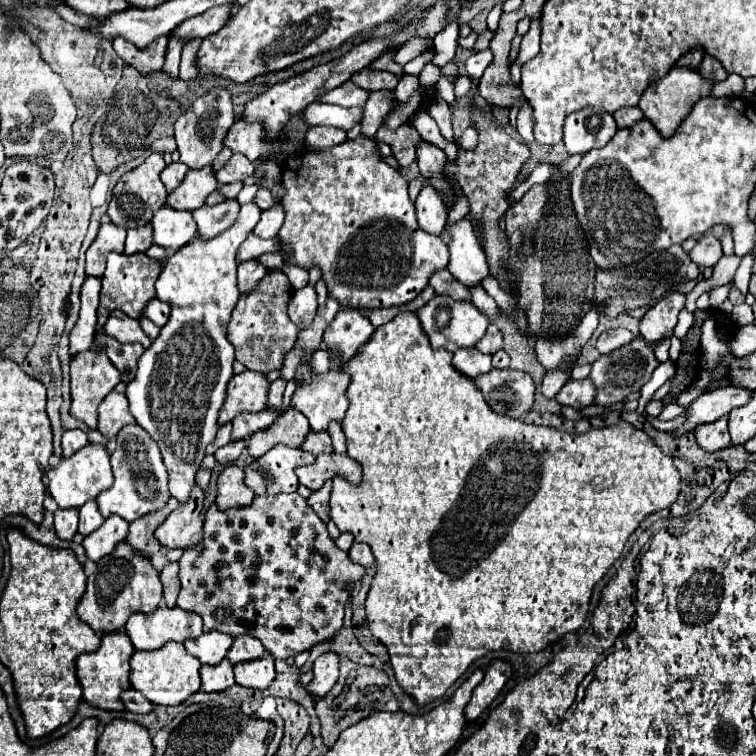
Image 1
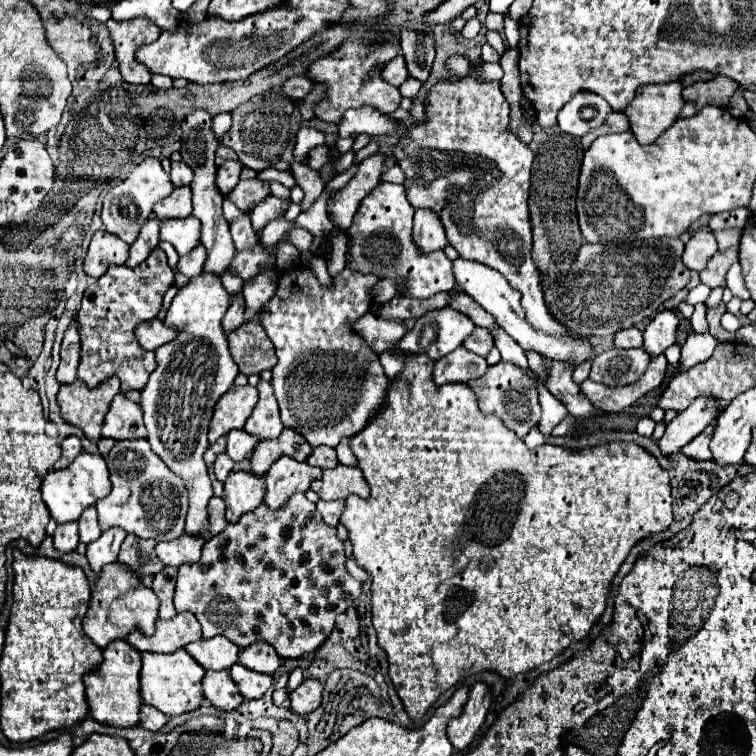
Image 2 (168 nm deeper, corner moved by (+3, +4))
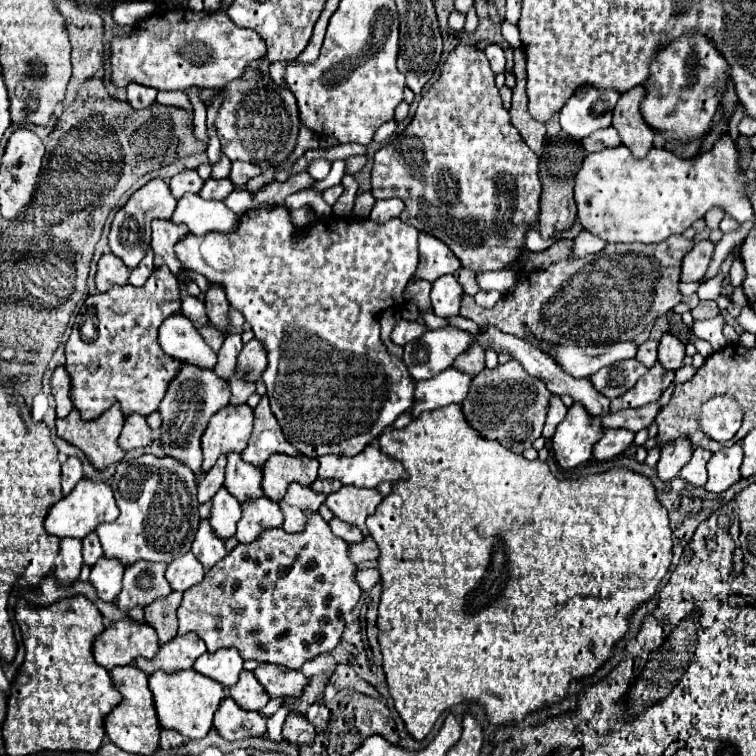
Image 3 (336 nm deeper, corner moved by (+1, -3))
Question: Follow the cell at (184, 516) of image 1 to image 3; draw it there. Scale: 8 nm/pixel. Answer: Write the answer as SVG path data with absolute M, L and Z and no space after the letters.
M186 552L184 556L172 560L166 568L166 580L170 582L172 590L184 592L186 588L198 584L204 578L204 566L192 556L192 552Z

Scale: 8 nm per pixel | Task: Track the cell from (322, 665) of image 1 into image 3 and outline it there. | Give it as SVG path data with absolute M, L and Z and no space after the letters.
M290 712L286 722L284 722L284 730L282 730L284 740L290 740L292 744L310 744L316 736L314 732L314 724L300 712Z

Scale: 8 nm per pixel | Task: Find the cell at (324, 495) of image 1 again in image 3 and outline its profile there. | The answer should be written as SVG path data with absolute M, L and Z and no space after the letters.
M336 516L330 520L330 528L332 528L332 532L334 532L336 536L340 536L342 540L346 540L348 544L362 540L362 532L360 532L358 526L348 524L348 522L344 522L344 520L336 518Z

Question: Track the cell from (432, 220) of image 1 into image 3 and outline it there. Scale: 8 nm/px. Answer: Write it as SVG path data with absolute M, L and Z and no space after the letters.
M420 234L418 248L420 262L414 272L414 278L434 282L436 278L444 274L454 274L460 268L460 260L456 260L456 256L452 256L452 250L442 240L436 240L436 236Z

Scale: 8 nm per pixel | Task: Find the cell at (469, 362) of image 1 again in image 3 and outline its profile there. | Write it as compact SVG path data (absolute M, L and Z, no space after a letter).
M454 366L446 368L434 378L418 380L414 392L416 402L412 406L412 416L418 416L424 410L436 410L448 406L452 402L462 402L470 390L472 380L474 378L470 374L460 372Z

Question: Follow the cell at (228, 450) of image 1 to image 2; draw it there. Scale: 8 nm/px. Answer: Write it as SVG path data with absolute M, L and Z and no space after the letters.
M226 453L218 455L218 459L216 459L216 463L214 463L214 475L216 475L216 479L218 479L220 483L224 483L226 477L230 475L232 467L234 467L234 461L232 461Z

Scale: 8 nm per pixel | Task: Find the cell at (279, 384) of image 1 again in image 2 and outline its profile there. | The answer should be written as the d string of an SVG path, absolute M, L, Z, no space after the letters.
M260 381L256 389L260 393L260 401L254 407L250 419L246 421L244 431L258 437L258 441L278 437L282 433L284 425L280 421L278 403L276 403L276 397L272 393L272 385L268 381Z

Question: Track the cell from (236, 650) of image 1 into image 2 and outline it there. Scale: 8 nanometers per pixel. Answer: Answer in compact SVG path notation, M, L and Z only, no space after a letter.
M256 641L250 647L244 647L240 651L238 661L248 669L254 669L258 673L268 673L268 675L272 675L280 667L280 657L274 651L274 647L262 641Z

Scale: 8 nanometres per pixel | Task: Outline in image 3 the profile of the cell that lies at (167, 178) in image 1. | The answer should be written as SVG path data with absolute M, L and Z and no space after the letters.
M184 170L184 172L176 174L176 176L172 176L172 180L170 180L170 190L172 190L172 196L174 196L174 198L180 198L180 196L184 196L186 192L198 194L200 188L202 188L202 184L204 184L204 180L198 176L196 170Z

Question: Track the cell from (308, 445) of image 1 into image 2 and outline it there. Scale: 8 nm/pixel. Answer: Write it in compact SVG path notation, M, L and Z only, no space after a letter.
M314 447L312 455L308 457L308 465L320 467L320 469L334 469L338 465L336 449L330 447Z

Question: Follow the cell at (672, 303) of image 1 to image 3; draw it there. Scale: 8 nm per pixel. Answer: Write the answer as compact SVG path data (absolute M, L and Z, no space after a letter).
M664 332L658 346L658 362L668 370L678 370L684 358L684 344L672 334Z

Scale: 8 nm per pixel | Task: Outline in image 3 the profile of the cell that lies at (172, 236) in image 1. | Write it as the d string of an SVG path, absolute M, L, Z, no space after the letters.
M280 206L280 208L266 208L264 212L252 212L248 210L242 218L240 218L240 228L236 232L228 232L228 234L220 234L216 248L214 250L206 250L208 236L196 236L196 234L188 234L184 236L176 246L176 258L184 264L184 268L194 270L198 274L204 274L210 282L218 282L226 288L228 292L228 300L230 306L236 308L246 322L252 324L252 332L254 336L264 344L264 348L268 350L268 368L262 376L266 388L268 388L268 398L270 398L270 406L272 412L286 436L286 440L304 456L312 456L312 458L320 458L326 454L336 454L336 456L356 456L360 454L384 428L388 428L404 410L408 410L414 404L414 382L408 376L408 370L404 368L404 362L400 358L394 358L386 352L382 340L380 340L380 324L378 324L378 316L382 310L386 308L400 308L404 304L404 288L408 284L408 280L412 278L416 264L418 264L418 232L416 228L404 224L402 220L390 220L388 224L376 226L372 220L358 220L358 218L340 218L340 216L330 216L330 226L326 220L316 222L314 226L310 226L308 230L296 230L294 224L290 222L290 212Z

